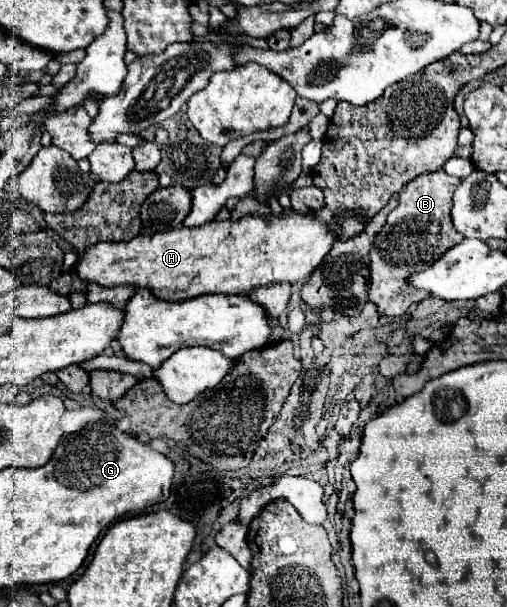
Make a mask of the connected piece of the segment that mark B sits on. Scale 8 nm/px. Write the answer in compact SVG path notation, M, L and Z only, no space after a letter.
M444 169L424 173L406 183L398 207L388 215L384 229L376 235L370 253L370 289L368 301L372 301L380 315L400 317L410 307L410 291L406 287L408 273L426 269L430 261L436 261L448 245L456 245L464 237L454 229L450 219L452 195L460 185L458 177L450 177Z

